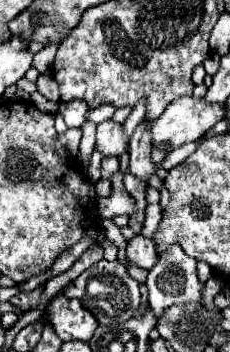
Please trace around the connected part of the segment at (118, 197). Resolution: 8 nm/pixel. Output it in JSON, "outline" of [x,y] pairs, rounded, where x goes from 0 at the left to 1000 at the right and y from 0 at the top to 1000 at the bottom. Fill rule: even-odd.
{"outline":[[[500,491],[483,520],[491,520],[491,548],[465,565],[422,565],[422,611],[439,622],[474,622],[483,611],[578,611],[587,571],[561,560],[561,548],[535,531],[535,497]]]}

